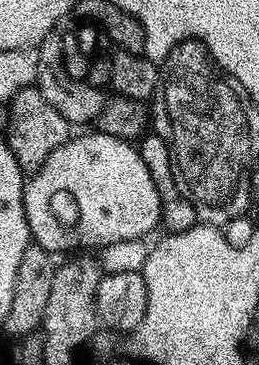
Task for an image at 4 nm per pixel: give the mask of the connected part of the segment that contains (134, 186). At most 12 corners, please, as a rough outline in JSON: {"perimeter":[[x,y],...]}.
{"perimeter":[[88,132],[24,186],[53,255],[161,224],[139,148]]}

